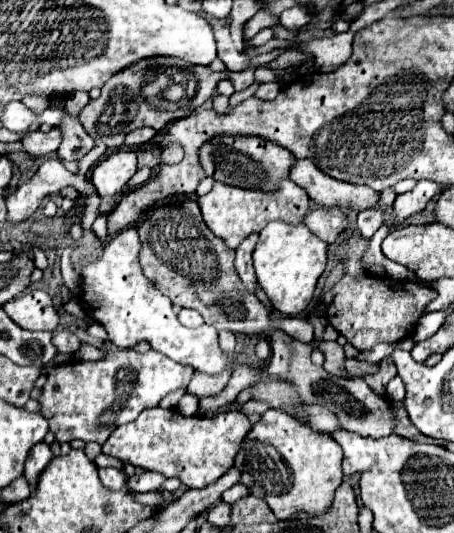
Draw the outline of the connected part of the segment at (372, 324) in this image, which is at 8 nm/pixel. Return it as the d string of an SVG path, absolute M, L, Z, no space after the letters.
M350 236L344 244L336 248L338 260L348 266L344 278L332 288L336 292L332 304L328 306L328 320L354 348L360 352L370 350L378 342L400 342L414 334L416 322L422 318L424 308L438 294L426 284L416 284L408 280L392 280L388 276L370 276L362 270L360 260L368 242L362 236Z

